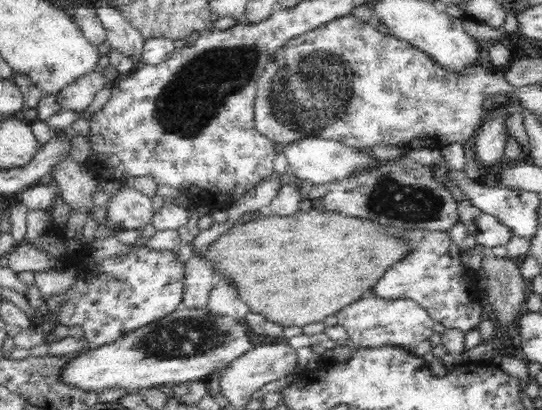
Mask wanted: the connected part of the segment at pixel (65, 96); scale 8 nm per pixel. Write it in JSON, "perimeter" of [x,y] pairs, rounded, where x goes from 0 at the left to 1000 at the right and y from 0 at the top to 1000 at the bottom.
{"perimeter":[[[188,176],[159,178],[101,229],[107,256],[125,271],[155,271],[199,200]]]}

